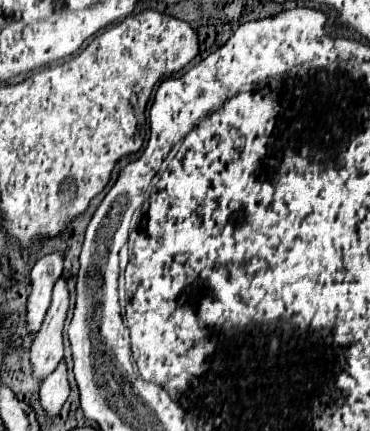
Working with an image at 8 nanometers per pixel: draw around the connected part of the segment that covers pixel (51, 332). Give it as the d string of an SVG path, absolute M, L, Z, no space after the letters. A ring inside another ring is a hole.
M61 276L53 286L53 302L31 346L31 364L39 380L45 378L45 374L53 372L57 362L63 358L61 334L63 334L67 310L69 310L69 288L67 288L67 278Z

